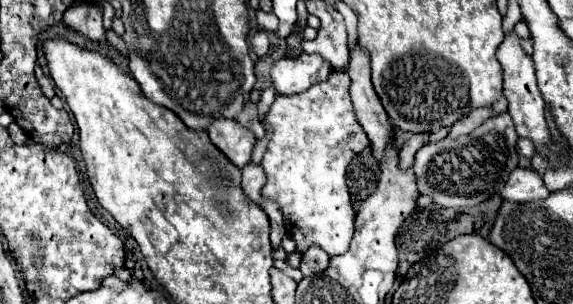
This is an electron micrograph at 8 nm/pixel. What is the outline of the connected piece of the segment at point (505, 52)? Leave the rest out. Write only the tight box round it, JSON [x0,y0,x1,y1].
[498,30,550,146]

